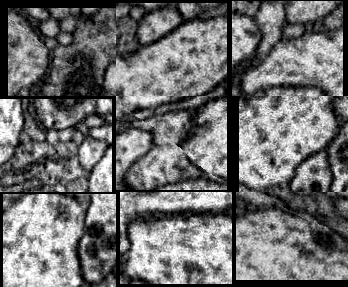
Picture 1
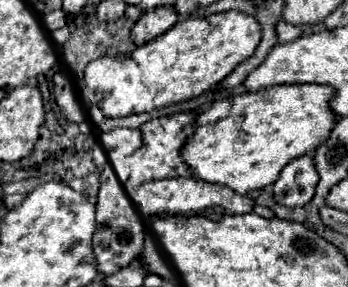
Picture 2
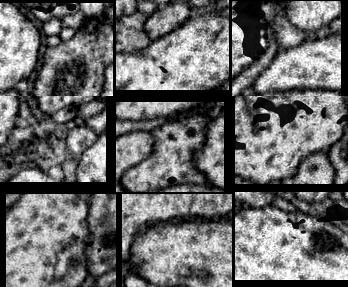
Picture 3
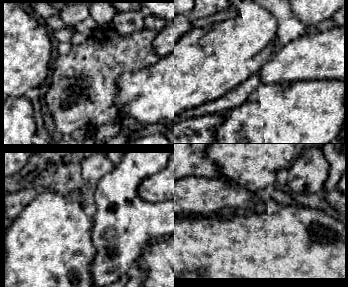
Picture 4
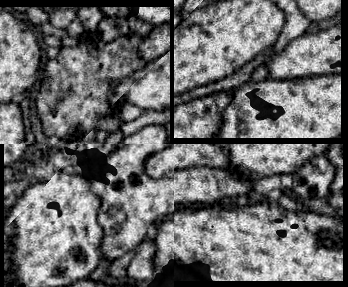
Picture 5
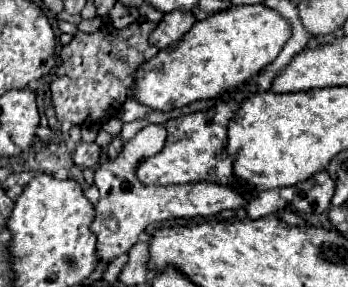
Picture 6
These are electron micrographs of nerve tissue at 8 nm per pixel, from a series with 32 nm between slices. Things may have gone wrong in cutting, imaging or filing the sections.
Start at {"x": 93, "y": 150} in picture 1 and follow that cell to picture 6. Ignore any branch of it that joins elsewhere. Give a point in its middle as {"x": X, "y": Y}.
{"x": 87, "y": 156}

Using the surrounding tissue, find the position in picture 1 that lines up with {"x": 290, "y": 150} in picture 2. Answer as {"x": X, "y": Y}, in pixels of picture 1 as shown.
{"x": 303, "y": 150}

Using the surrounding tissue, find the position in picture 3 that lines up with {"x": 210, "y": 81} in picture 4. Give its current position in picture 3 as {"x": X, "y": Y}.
{"x": 210, "y": 69}

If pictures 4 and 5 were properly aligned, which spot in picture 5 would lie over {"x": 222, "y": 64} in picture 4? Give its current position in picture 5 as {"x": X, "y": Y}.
{"x": 224, "y": 45}

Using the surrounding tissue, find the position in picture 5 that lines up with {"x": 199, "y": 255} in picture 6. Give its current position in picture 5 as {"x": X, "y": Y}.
{"x": 199, "y": 242}

